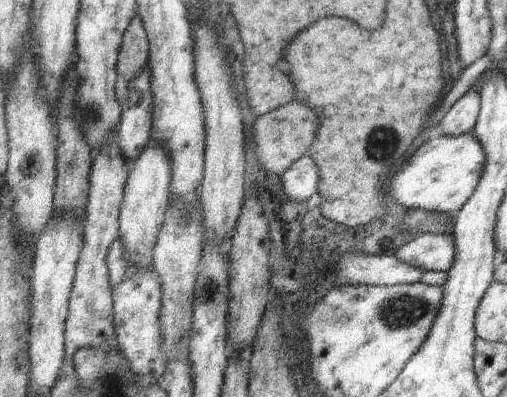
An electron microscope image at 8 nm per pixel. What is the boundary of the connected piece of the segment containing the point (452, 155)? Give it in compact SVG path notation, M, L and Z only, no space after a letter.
M471 131L456 137L435 133L421 143L410 156L410 161L404 163L404 173L402 173L402 166L396 171L396 175L387 185L388 199L392 198L407 210L453 215L467 203L467 199L475 191L479 177L482 175L483 163L482 146Z

